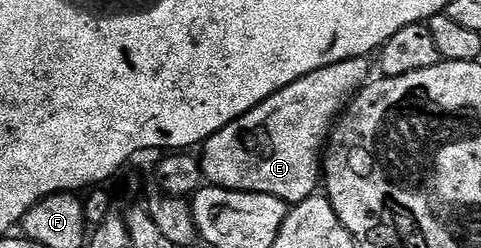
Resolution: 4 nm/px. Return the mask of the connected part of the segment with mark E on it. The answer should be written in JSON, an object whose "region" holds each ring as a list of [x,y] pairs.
{"region":[[[357,56],[324,66],[212,134],[200,152],[205,183],[215,188],[268,194],[290,206],[315,195],[324,176],[324,149],[330,133],[347,104],[370,83],[370,62],[365,56]]]}

